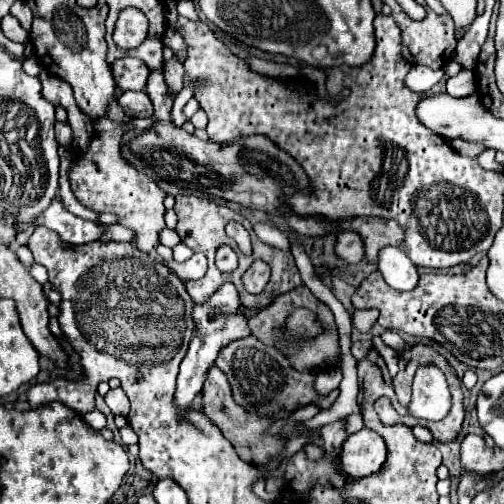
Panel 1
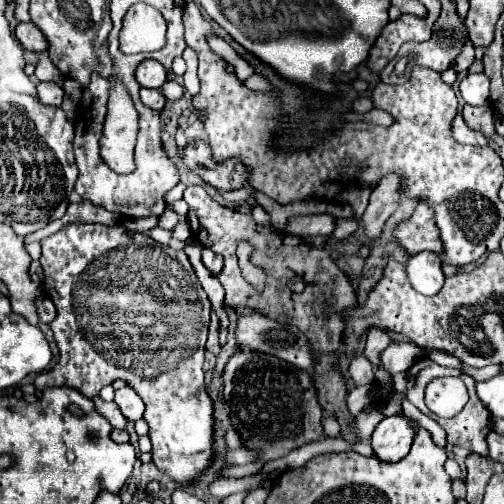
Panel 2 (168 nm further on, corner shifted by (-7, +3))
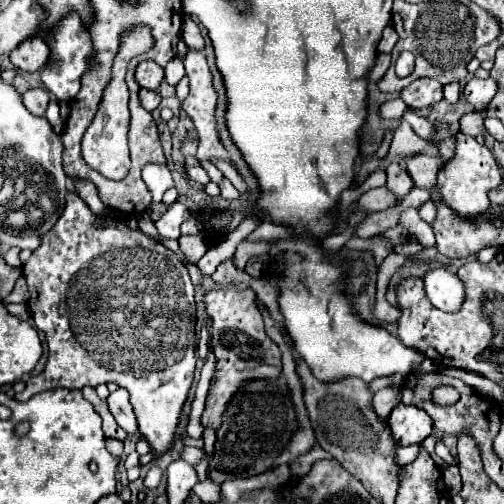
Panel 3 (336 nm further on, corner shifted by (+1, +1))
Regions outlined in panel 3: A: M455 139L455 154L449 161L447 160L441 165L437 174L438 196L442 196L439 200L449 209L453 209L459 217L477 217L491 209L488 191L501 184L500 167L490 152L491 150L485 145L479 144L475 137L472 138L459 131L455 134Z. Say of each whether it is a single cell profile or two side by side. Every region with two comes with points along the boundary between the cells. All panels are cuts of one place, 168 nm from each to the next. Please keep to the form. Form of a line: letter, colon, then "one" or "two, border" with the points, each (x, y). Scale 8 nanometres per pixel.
A: one

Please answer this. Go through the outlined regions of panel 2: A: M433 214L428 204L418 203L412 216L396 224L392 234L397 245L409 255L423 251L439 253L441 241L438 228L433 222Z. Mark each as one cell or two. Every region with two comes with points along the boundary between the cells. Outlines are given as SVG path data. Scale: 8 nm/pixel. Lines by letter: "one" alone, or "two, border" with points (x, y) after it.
A: one

